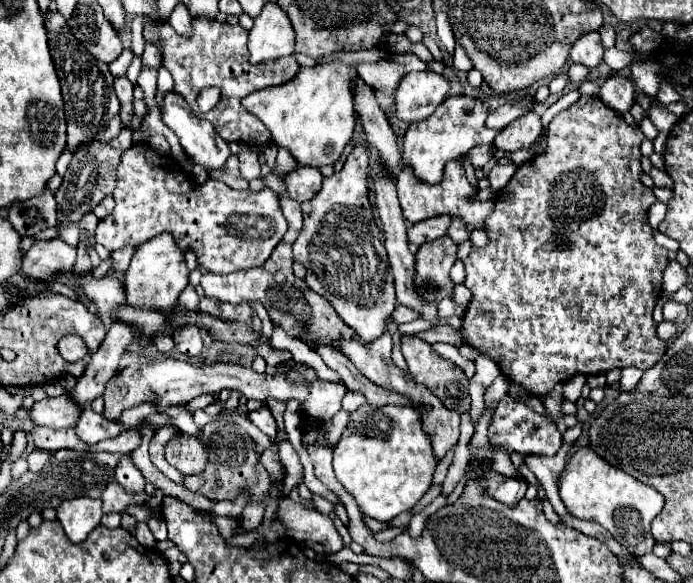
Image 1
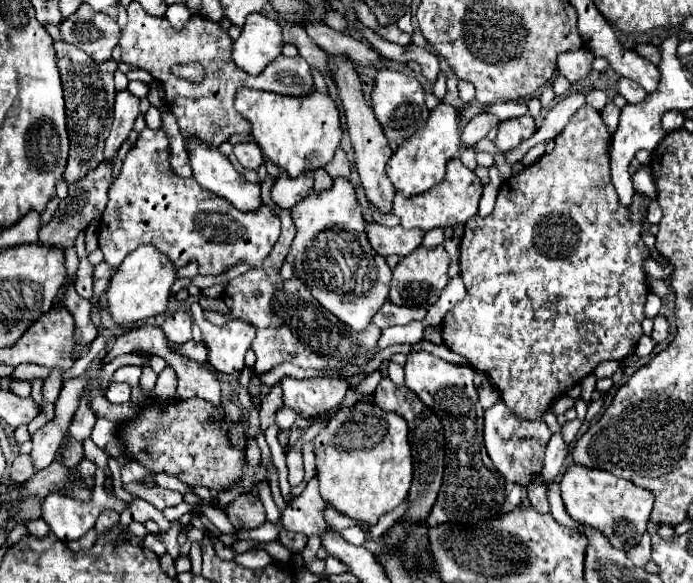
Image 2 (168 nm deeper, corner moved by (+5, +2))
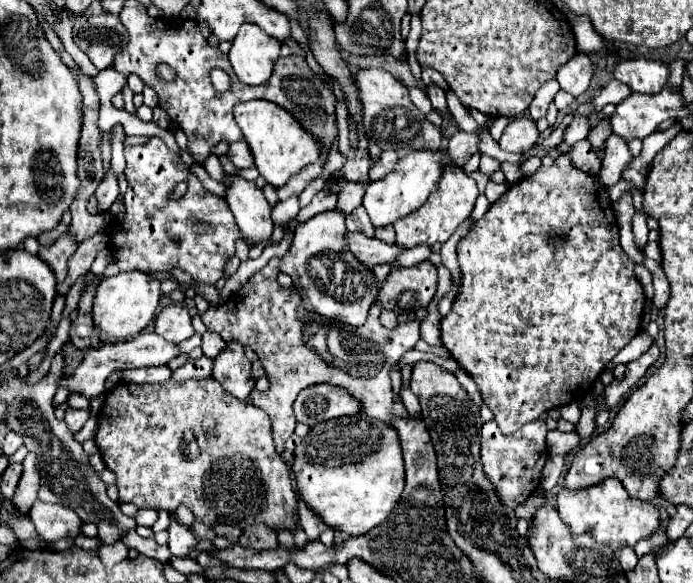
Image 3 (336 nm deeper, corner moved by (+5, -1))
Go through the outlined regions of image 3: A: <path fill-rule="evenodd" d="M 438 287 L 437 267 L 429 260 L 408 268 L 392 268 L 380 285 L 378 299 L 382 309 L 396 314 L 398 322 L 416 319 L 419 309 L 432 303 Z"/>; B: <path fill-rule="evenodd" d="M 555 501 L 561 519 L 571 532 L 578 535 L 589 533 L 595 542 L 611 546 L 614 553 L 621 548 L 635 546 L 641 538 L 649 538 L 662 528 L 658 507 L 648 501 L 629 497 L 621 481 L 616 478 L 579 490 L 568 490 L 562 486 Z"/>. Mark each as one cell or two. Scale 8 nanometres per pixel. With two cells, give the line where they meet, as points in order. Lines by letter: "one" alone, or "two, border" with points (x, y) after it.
A: one
B: one

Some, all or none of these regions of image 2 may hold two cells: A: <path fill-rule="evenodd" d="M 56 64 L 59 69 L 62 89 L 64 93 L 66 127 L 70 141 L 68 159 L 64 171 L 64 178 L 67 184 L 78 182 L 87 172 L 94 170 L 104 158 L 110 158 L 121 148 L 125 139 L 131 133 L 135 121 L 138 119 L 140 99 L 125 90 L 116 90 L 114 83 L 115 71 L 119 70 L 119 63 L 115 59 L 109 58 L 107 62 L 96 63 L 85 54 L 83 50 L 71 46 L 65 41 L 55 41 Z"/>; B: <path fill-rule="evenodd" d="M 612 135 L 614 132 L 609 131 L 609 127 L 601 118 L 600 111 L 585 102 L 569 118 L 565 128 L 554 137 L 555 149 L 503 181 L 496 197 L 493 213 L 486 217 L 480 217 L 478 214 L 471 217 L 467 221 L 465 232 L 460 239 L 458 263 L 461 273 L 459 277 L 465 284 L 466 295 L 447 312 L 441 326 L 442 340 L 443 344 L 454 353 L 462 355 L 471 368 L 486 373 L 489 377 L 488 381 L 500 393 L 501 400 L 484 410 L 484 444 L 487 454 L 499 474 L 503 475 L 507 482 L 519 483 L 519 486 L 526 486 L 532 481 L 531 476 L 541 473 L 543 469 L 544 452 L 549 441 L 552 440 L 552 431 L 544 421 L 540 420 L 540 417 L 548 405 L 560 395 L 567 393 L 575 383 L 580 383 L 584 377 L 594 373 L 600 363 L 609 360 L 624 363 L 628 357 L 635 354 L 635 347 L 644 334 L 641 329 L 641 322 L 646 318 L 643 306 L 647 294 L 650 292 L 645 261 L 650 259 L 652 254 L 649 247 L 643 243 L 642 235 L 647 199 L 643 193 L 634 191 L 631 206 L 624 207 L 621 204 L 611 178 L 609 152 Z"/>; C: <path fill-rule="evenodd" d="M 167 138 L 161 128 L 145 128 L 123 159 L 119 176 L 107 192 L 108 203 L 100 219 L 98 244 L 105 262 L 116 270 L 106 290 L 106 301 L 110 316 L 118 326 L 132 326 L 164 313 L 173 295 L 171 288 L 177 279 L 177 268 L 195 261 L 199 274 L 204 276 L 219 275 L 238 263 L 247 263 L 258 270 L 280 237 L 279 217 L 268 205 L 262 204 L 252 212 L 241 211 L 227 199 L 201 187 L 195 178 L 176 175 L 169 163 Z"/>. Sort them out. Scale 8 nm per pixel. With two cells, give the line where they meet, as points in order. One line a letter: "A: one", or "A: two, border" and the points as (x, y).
A: two, border (116, 90), (113, 100), (111, 125), (104, 140), (104, 157)
B: two, border (501, 399), (513, 413), (520, 417), (539, 420)
C: two, border (176, 268), (153, 245), (142, 244), (137, 246), (118, 265), (116, 270)

